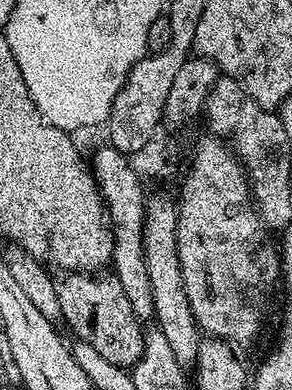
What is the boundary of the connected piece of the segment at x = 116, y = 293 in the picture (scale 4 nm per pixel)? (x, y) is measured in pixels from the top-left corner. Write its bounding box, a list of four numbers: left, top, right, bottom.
[55,271,145,370]

